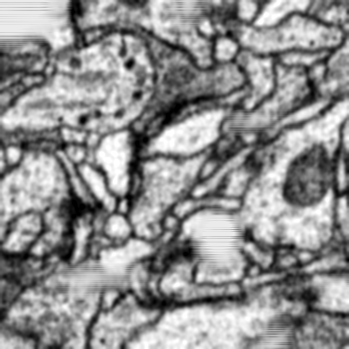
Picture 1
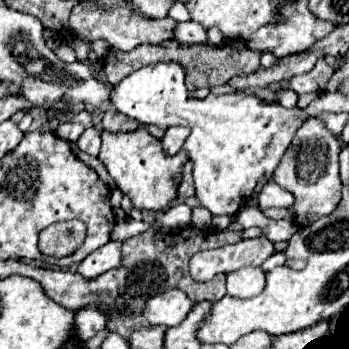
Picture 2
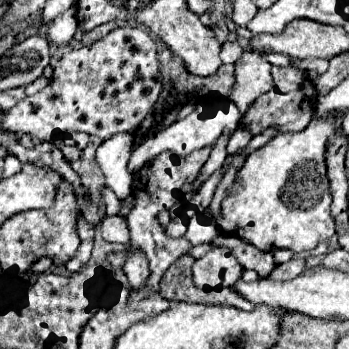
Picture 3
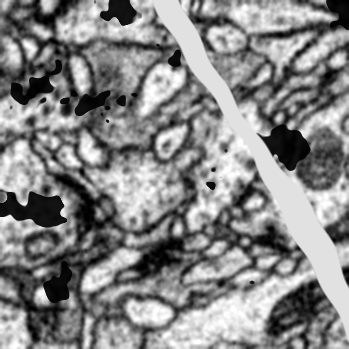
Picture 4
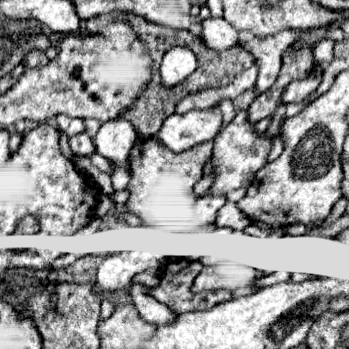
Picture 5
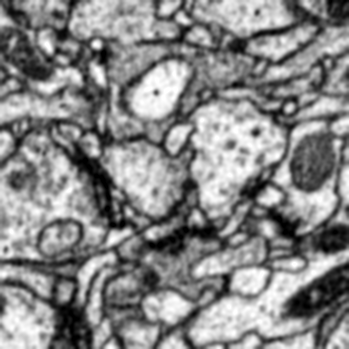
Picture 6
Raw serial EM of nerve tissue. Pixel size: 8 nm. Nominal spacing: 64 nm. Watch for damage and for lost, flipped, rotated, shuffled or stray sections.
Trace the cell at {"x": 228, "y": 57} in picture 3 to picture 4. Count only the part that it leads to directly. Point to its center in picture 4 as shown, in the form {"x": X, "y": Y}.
{"x": 224, "y": 38}

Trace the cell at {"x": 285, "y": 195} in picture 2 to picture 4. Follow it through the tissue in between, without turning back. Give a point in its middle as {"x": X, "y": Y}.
{"x": 253, "y": 201}

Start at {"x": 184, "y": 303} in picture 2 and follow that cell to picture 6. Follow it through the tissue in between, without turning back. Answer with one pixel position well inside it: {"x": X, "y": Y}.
{"x": 169, "y": 307}

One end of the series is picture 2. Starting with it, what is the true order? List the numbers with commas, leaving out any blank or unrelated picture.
2, 6, 4, 5, 1, 3

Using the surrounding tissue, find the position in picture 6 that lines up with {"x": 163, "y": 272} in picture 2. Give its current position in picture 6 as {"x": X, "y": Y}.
{"x": 163, "y": 272}

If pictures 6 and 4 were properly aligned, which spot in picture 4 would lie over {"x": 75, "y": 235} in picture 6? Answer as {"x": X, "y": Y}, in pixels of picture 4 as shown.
{"x": 61, "y": 242}

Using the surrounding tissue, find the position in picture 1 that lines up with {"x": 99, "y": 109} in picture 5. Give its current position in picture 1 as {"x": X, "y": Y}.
{"x": 97, "y": 120}

